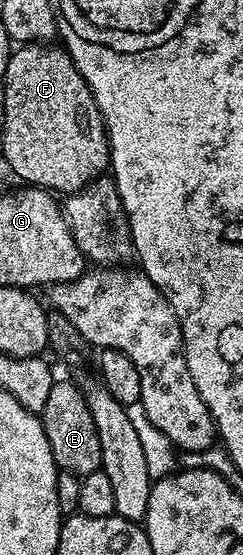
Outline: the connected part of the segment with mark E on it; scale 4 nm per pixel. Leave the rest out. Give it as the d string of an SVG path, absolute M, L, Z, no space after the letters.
M53 382L46 409L38 414L44 424L46 441L50 441L50 453L54 453L54 461L60 471L83 477L101 470L102 445L98 442L98 428L94 426L94 416L90 414L90 405L86 405L86 397L75 382Z

